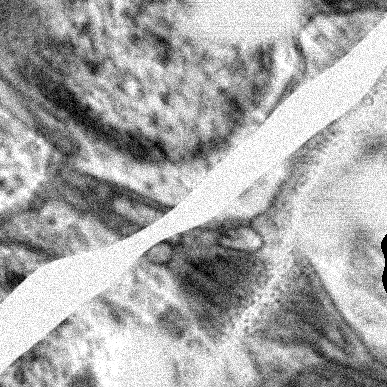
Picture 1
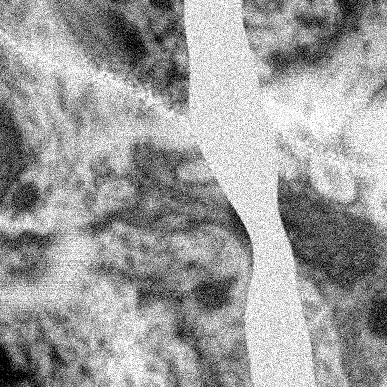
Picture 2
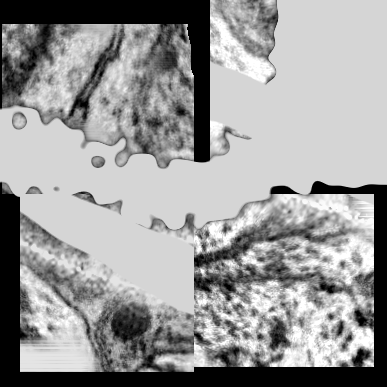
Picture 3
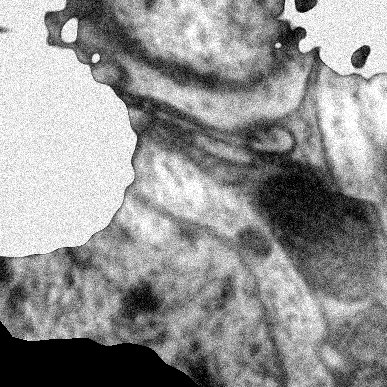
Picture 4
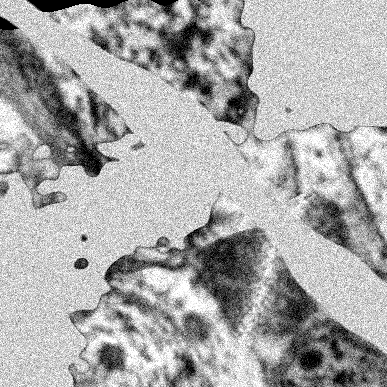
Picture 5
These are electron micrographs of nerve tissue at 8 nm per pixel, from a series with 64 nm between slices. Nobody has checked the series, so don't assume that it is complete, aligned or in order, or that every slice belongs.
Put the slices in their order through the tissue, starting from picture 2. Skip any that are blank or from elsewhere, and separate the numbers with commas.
2, 3, 5, 4, 1

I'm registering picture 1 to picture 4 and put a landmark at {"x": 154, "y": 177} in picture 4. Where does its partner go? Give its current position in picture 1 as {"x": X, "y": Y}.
{"x": 53, "y": 236}

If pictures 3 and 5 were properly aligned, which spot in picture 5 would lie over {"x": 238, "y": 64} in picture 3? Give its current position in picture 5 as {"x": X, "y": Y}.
{"x": 29, "y": 142}

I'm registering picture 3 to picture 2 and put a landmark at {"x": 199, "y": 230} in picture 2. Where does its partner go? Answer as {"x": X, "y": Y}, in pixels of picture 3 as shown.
{"x": 338, "y": 240}

